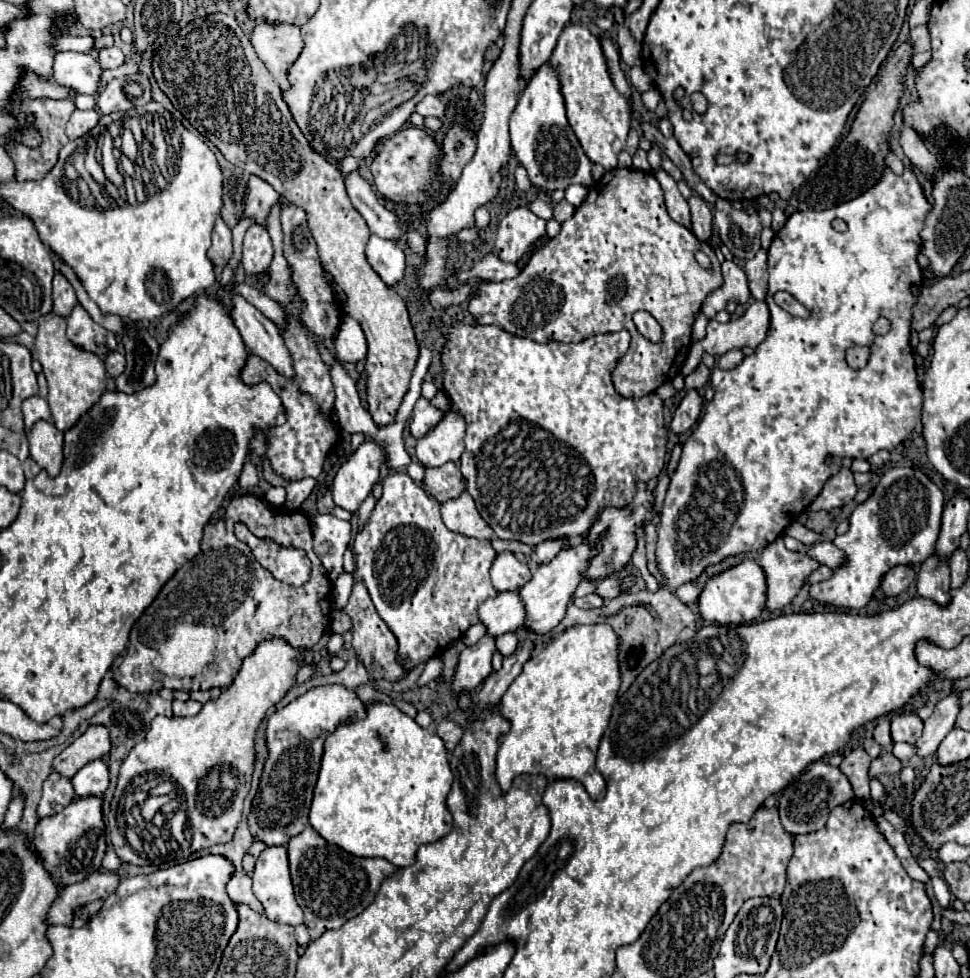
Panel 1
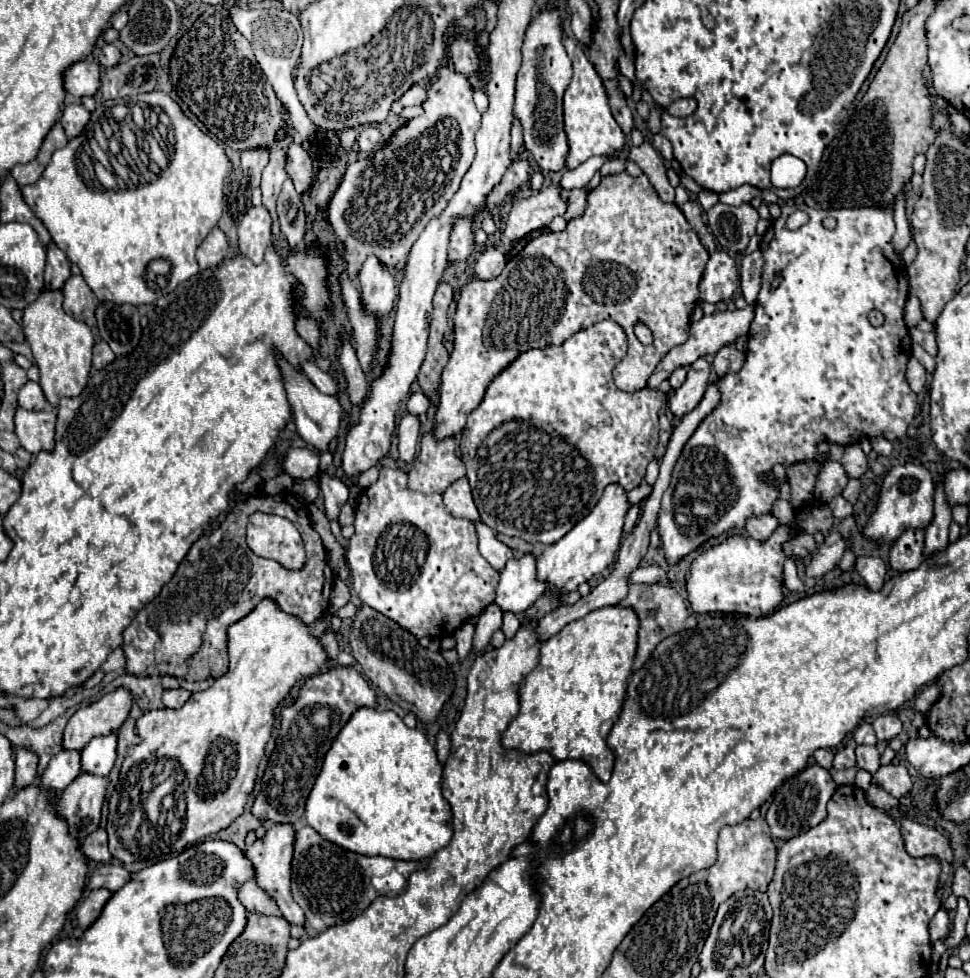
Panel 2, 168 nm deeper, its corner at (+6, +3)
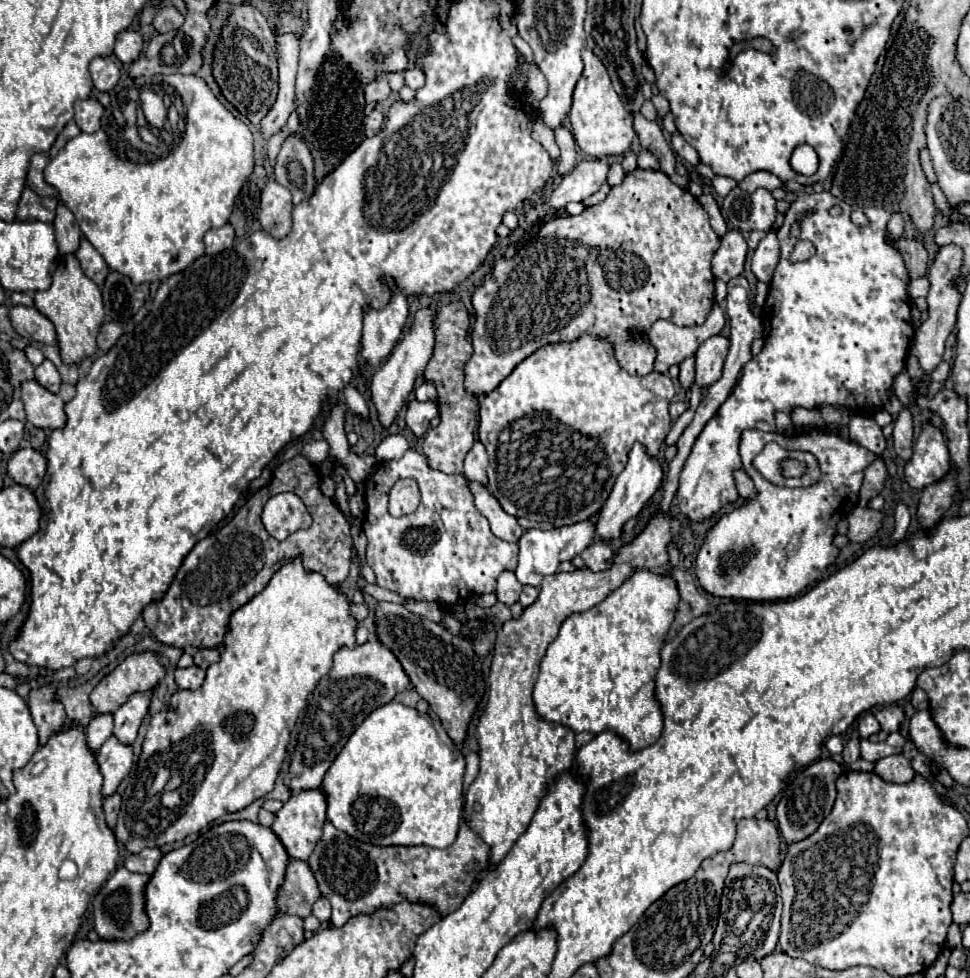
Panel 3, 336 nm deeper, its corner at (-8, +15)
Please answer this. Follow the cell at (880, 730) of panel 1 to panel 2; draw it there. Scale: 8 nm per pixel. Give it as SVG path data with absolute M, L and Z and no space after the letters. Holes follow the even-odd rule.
M861 722L855 730L855 742L857 744L877 744L877 736L875 736L875 730L873 730L873 724L869 722Z

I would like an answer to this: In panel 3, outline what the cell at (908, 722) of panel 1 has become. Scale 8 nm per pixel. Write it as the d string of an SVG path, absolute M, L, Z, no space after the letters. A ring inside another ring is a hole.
M891 704L891 706L883 706L881 710L877 710L875 718L879 720L881 730L885 730L885 732L897 732L899 724L905 718L905 712L897 704Z

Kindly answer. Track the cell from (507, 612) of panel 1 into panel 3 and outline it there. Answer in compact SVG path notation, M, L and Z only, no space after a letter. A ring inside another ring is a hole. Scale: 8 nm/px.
M593 514L591 518L571 524L571 526L561 526L561 528L553 528L549 532L545 530L537 530L531 528L527 532L523 532L523 536L519 538L519 564L517 564L517 580L521 584L531 584L531 586L541 586L543 576L555 574L557 566L563 560L571 560L573 556L581 554L593 540L595 540L595 524L599 520L599 514Z

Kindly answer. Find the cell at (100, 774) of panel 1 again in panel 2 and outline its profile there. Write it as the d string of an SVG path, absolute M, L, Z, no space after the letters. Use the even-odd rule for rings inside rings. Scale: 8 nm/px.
M99 736L93 738L83 750L81 750L81 772L93 774L93 776L107 776L115 764L115 748L117 748L117 736Z

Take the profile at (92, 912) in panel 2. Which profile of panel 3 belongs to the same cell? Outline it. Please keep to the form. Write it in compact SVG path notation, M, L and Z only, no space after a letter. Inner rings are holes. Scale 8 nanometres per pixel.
M119 866L103 884L93 900L93 918L95 930L101 940L131 940L141 934L149 926L149 918L145 914L145 886L151 880L149 874L133 874L125 866Z

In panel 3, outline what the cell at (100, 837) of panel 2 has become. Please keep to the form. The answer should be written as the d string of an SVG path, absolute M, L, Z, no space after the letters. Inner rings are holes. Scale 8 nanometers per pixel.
M111 794L111 796L105 798L103 810L105 810L105 818L107 818L107 826L109 828L115 828L119 808L121 808L121 794Z

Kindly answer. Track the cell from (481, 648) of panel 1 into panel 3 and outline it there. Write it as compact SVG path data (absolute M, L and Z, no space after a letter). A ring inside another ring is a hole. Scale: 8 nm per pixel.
M503 570L501 576L497 578L497 590L495 590L497 598L499 598L501 602L505 602L507 606L511 606L513 602L519 600L521 590L523 590L523 584L517 580L515 572L511 572L511 570Z

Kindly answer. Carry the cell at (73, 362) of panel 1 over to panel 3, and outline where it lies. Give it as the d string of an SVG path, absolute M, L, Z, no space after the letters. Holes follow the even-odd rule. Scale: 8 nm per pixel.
M75 254L61 256L51 288L43 292L35 292L35 308L55 324L57 338L59 338L59 350L61 350L61 358L65 364L75 364L95 354L97 350L95 336L105 316L103 298L101 298L99 286L83 274Z

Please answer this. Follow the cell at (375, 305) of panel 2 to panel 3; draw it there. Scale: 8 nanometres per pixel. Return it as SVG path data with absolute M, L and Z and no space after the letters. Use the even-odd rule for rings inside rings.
M393 288L393 298L383 310L367 310L363 326L363 348L361 358L369 366L381 364L397 340L401 338L403 326L407 322L407 298Z

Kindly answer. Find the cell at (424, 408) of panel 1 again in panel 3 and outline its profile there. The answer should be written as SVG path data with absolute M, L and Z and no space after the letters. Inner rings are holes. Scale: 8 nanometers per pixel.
M411 400L407 404L407 414L405 414L405 422L407 426L413 430L415 436L423 436L429 428L429 420L435 418L439 414L437 410L437 402L427 400L427 402L417 402Z

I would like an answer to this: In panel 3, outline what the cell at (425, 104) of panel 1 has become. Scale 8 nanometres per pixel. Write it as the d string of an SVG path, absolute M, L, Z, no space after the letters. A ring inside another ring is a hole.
M411 66L403 72L403 78L405 78L405 84L413 90L419 90L423 86L423 70L417 68L417 66Z

